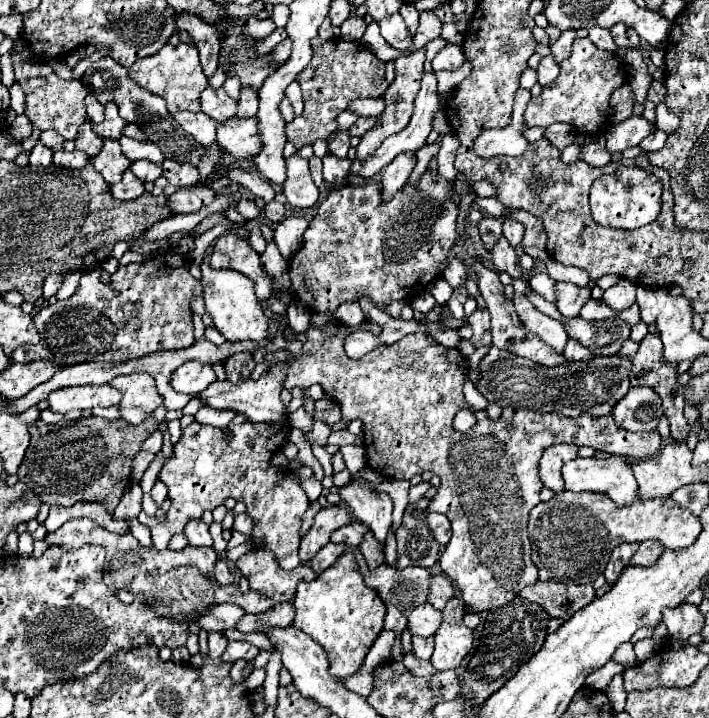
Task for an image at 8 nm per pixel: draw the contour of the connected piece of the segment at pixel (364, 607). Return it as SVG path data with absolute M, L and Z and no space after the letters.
M352 552L342 554L316 580L300 580L296 586L294 608L296 618L292 626L304 630L314 642L320 642L328 654L329 673L336 680L348 678L362 666L372 642L384 628L386 608L380 596L364 584Z

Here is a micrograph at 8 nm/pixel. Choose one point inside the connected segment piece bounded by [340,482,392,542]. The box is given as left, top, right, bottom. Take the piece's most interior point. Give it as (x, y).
(373, 508)

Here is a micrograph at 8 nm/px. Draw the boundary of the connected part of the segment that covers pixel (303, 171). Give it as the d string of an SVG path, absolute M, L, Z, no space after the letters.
M294 154L286 158L286 182L282 186L288 204L296 208L310 208L320 200L320 190L310 178L308 160Z

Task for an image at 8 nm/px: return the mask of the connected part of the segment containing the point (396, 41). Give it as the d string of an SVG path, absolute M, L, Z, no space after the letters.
M396 12L388 18L382 18L378 22L380 26L380 34L384 40L388 40L388 43L397 50L407 50L408 46L412 44L412 36L408 34L406 30L406 24L402 20L402 16Z

